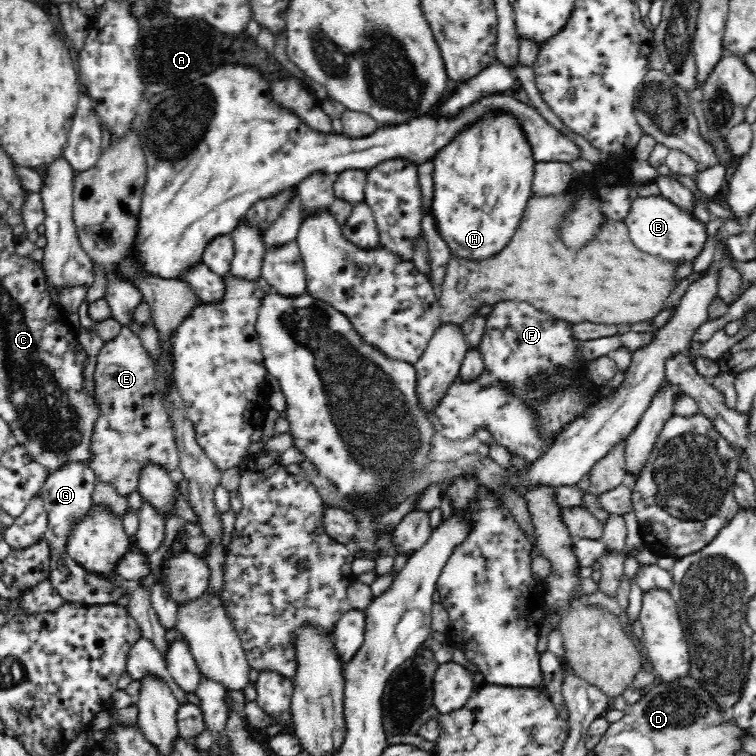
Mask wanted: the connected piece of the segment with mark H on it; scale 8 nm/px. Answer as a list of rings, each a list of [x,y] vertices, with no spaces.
[[[490,112],[477,124],[468,126],[457,138],[446,144],[433,158],[433,196],[431,215],[436,230],[450,254],[468,262],[490,260],[500,254],[514,236],[528,202],[535,163],[530,145],[513,116]]]

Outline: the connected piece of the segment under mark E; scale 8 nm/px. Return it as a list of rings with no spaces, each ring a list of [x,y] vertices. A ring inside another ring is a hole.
[[[121,328],[120,335],[109,342],[105,342],[96,364],[96,393],[98,393],[98,407],[100,416],[95,420],[94,430],[88,445],[89,459],[87,464],[95,472],[98,481],[112,481],[116,491],[128,496],[138,490],[140,474],[144,466],[159,466],[166,472],[172,472],[179,467],[179,450],[172,422],[165,411],[163,400],[155,389],[153,372],[155,360],[150,357],[146,347],[142,345],[139,336],[130,328]]]

